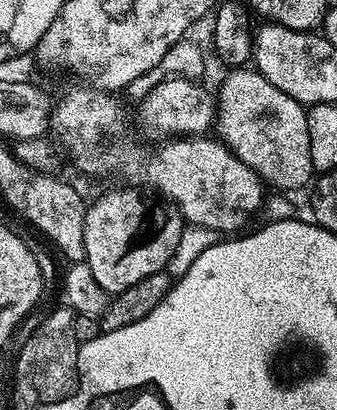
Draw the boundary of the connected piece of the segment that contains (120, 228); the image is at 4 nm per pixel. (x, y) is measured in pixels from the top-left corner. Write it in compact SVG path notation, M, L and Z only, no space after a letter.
M108 191L101 199L96 199L87 204L84 213L84 258L90 265L90 269L94 273L94 278L98 281L98 285L102 285L102 289L106 289L109 296L122 293L126 289L130 289L130 285L135 285L136 282L142 281L142 277L150 277L150 273L158 273L167 268L170 257L174 257L174 249L178 249L178 241L182 237L185 224L182 222L179 214L171 213L167 215L164 211L148 211L148 203L140 195L131 195L128 191Z

